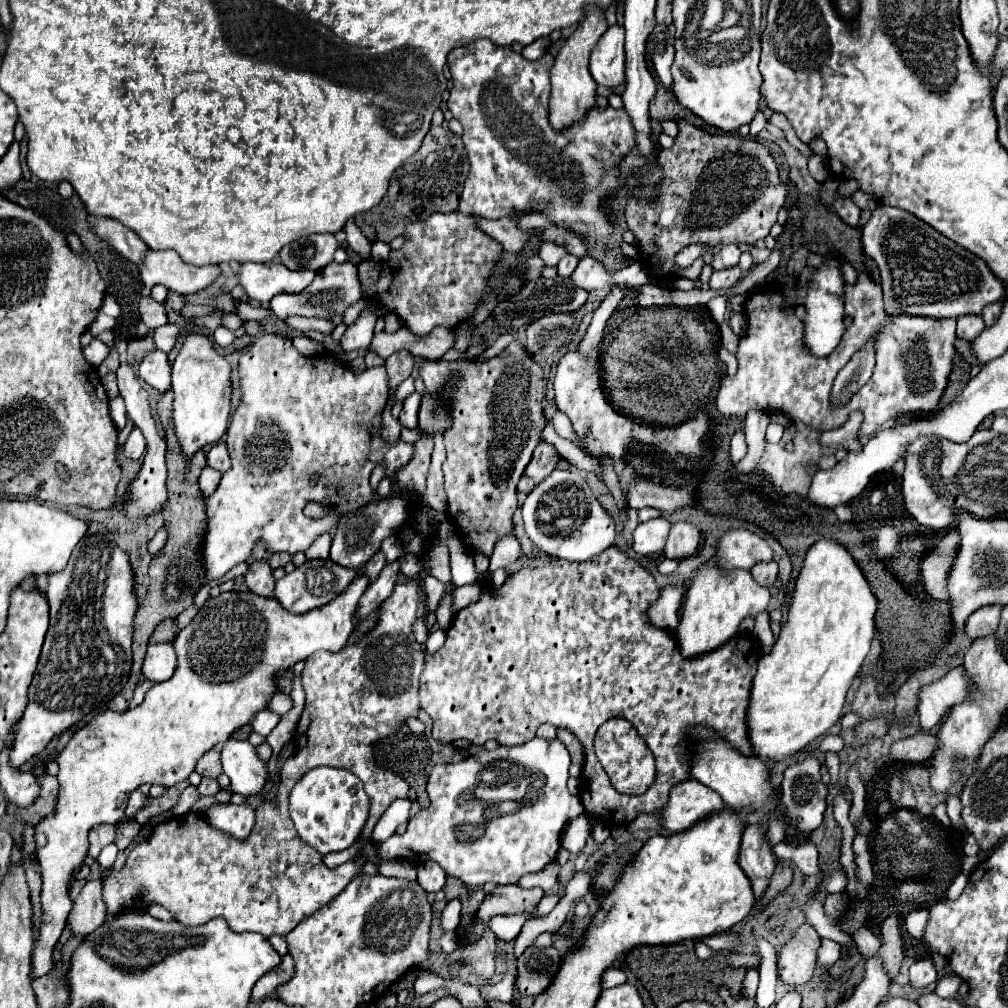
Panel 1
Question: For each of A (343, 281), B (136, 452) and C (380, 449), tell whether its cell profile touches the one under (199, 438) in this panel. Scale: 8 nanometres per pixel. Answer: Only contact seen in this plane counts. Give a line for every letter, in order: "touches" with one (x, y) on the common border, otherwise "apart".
A: apart
B: apart
C: touches (228, 424)

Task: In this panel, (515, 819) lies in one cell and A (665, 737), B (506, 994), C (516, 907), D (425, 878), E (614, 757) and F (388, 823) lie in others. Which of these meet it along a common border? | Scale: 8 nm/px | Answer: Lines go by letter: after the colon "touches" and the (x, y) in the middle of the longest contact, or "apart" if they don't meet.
A: touches (517, 745)
B: apart
C: touches (505, 884)
D: touches (437, 864)
E: apart
F: touches (388, 838)

